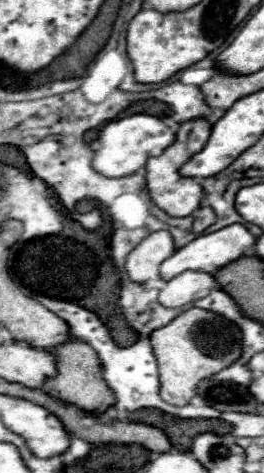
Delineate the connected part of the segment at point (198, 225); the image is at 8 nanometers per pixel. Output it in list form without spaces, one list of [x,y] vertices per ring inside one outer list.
[[[199,207],[195,213],[193,213],[195,221],[193,221],[193,227],[191,231],[193,233],[203,233],[207,227],[211,227],[215,223],[215,213],[211,211],[211,207]]]

